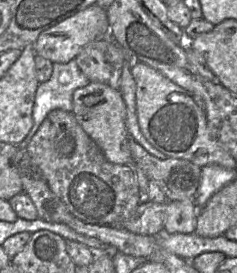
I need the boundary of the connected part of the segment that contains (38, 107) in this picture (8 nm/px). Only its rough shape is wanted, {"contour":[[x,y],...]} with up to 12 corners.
{"contour":[[75,59],[53,63],[38,85],[31,141],[52,110],[72,112],[74,91],[89,83]]}

